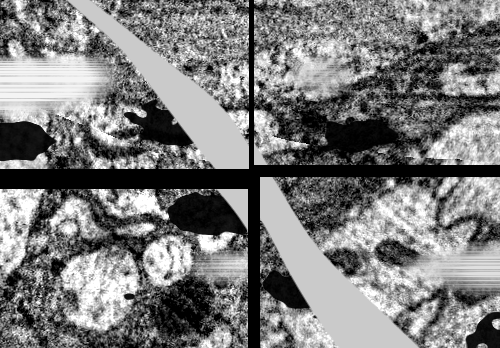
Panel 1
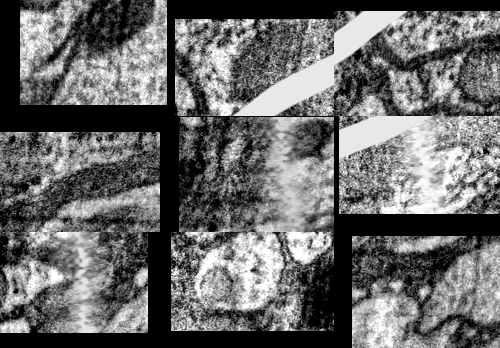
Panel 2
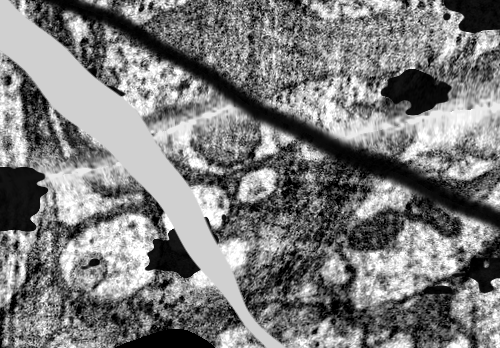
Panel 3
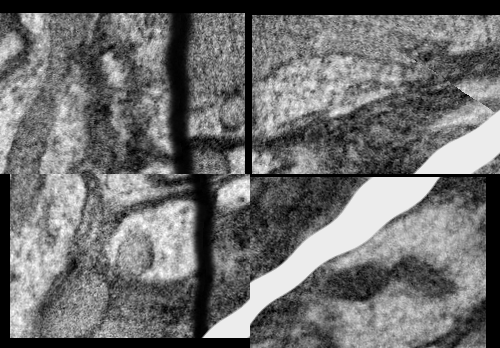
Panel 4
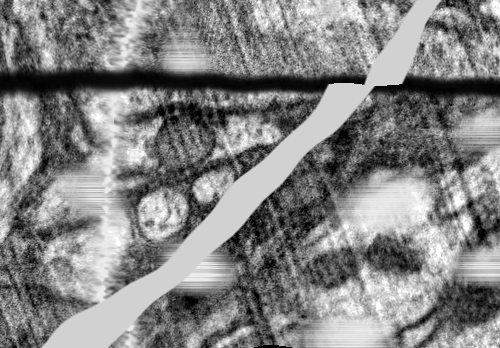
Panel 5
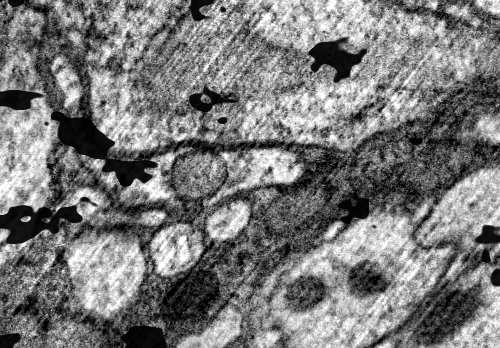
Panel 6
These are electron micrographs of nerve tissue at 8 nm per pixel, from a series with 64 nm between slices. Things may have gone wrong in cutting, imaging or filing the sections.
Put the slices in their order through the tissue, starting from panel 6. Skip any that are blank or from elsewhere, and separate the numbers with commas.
6, 1, 5, 2, 4, 3

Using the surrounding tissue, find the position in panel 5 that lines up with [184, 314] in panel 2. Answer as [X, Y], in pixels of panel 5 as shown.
[23, 301]

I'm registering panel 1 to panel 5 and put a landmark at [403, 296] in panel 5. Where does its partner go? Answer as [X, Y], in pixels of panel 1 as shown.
[415, 278]

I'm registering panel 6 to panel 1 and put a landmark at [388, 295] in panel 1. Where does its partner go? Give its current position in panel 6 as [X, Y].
[355, 326]

